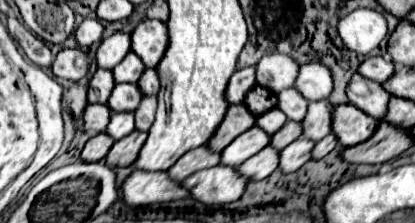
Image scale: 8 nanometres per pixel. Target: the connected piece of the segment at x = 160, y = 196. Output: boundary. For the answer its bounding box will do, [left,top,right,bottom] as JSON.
[122,169,190,205]

